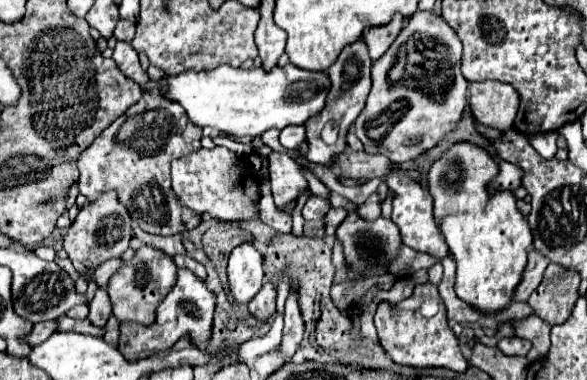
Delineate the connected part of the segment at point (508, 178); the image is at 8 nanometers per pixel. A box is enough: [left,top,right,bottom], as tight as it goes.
[490,159,522,191]

